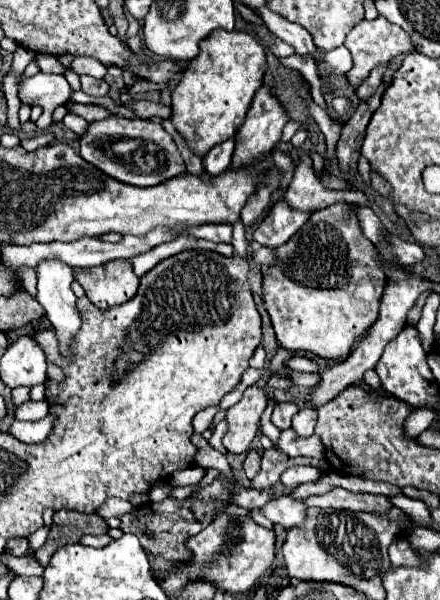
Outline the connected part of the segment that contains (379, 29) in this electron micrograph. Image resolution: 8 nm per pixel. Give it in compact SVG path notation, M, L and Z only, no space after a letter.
M361 22L361 24L355 24L355 28L345 38L345 46L353 54L353 68L345 74L351 88L361 86L361 82L369 76L369 72L375 66L387 64L395 56L409 54L413 50L409 34L405 30L401 30L397 24L391 24L391 22Z

